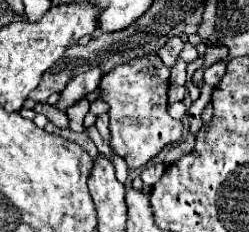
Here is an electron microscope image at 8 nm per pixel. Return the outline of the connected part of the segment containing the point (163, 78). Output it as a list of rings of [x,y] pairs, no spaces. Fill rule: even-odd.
[[[156,53],[142,55],[140,59],[130,59],[122,67],[114,67],[110,73],[104,75],[100,81],[100,91],[102,91],[102,101],[108,103],[108,117],[110,117],[110,131],[112,131],[112,141],[110,145],[118,155],[122,155],[128,163],[130,169],[140,169],[146,165],[152,157],[156,157],[166,145],[178,143],[184,137],[184,125],[182,121],[176,121],[168,115],[167,90],[170,83],[170,67],[164,67],[164,61],[158,59]]]

